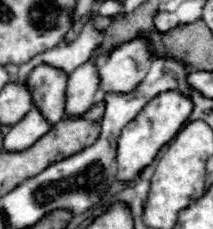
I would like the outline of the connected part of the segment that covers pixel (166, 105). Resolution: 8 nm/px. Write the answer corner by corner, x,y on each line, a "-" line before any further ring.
168,90
162,92
158,96
154,96
142,110
140,114
128,122
118,138
118,180
134,180
142,168
146,168
158,154
158,150
170,142
180,128
184,126
184,122
188,120
188,116
192,114
192,100
178,92
178,90

